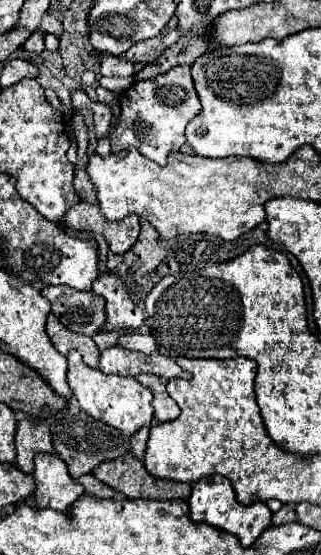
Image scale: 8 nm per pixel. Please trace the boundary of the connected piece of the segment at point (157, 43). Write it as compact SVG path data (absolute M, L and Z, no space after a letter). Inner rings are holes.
M165 27L157 37L139 41L137 45L133 45L129 51L125 51L121 55L121 59L129 59L131 63L153 63L157 57L161 57L161 51L169 49L169 45L175 45L181 39L181 31L179 29L169 29Z

